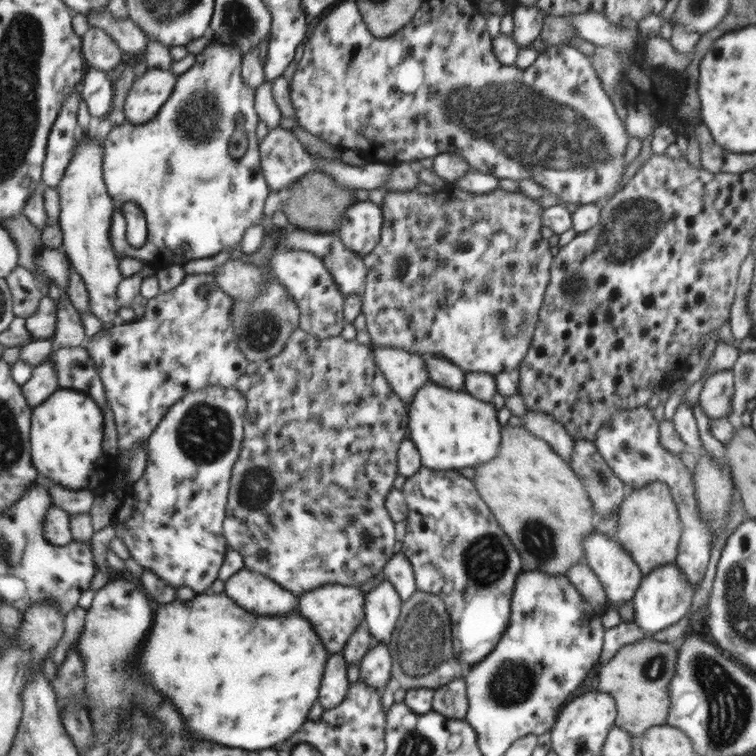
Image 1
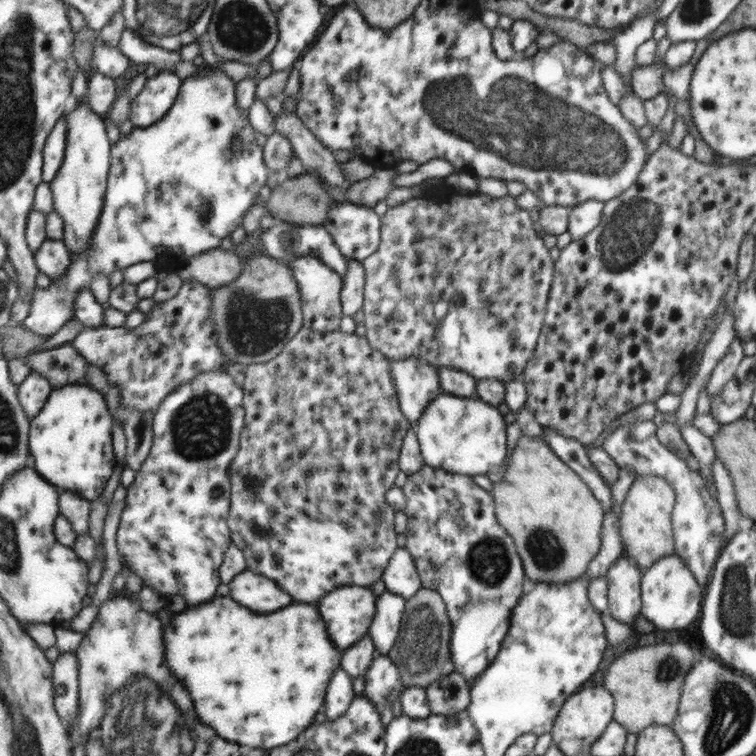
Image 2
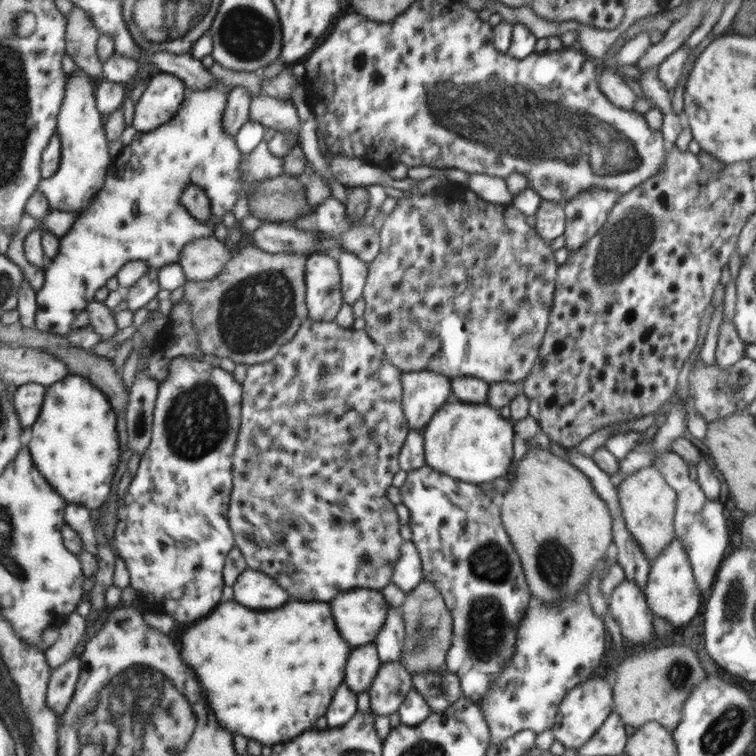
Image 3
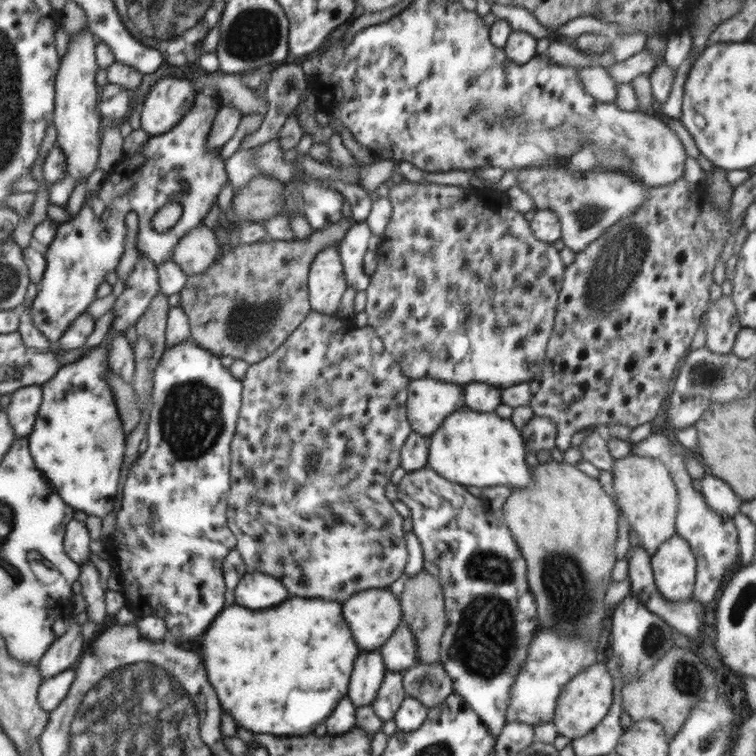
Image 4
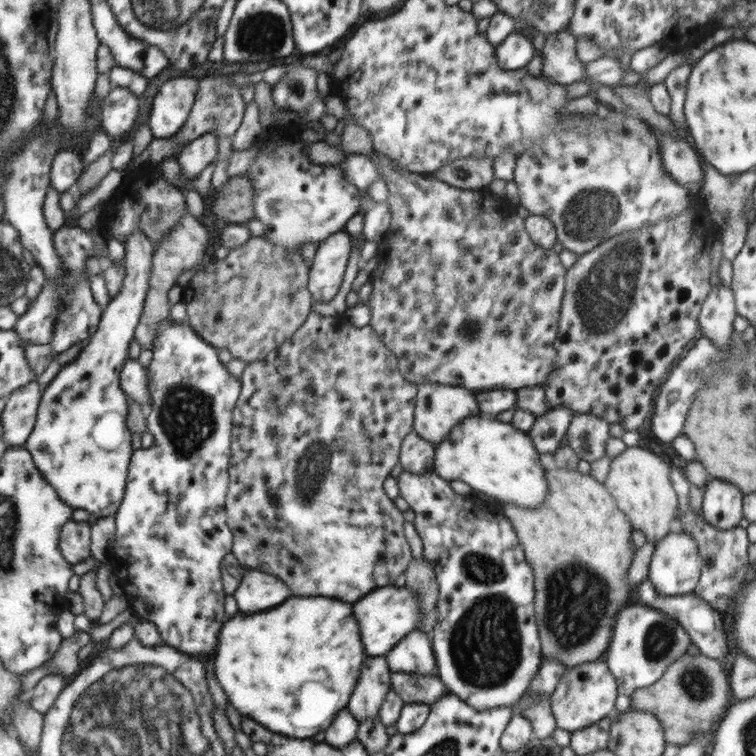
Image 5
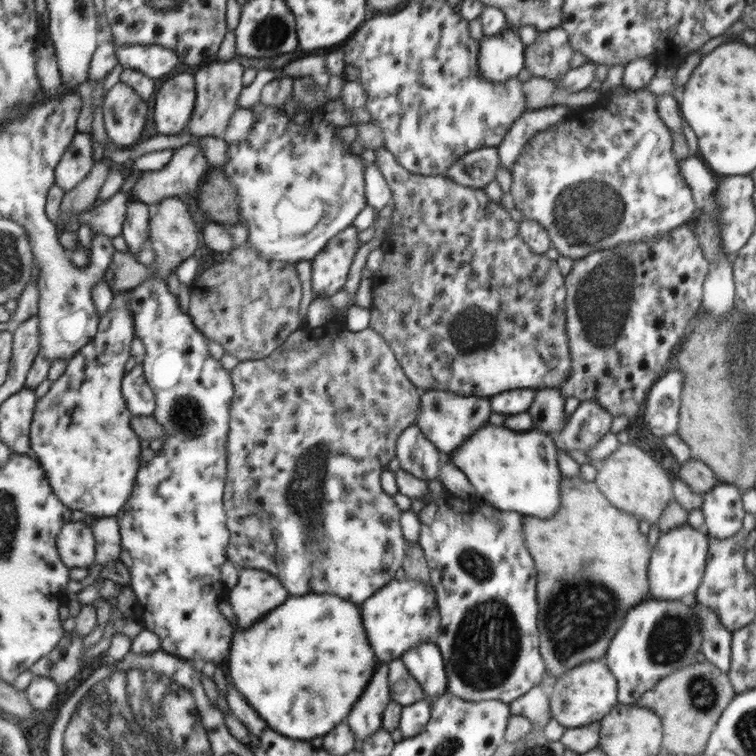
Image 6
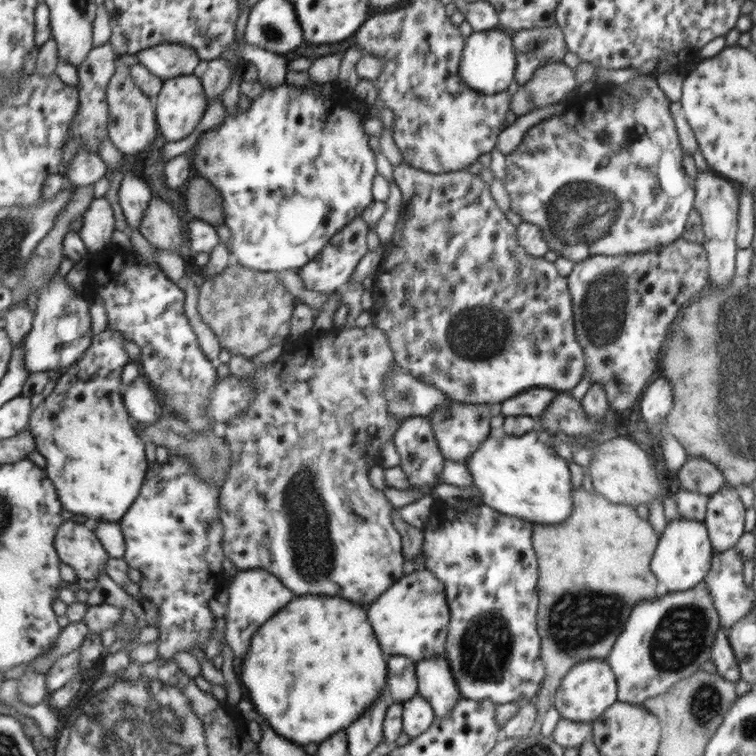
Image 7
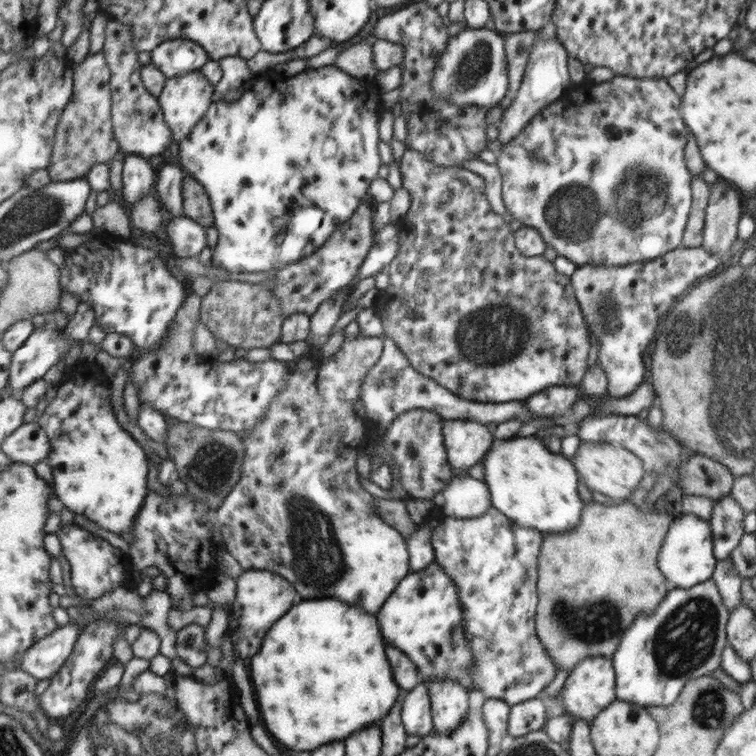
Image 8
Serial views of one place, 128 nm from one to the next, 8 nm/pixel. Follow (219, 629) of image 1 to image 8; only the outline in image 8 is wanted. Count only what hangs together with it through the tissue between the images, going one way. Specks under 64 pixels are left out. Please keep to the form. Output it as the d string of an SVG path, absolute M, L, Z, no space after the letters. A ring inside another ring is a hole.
M334 598L302 600L292 606L292 614L284 614L271 628L272 634L264 638L264 650L252 658L249 678L268 733L284 746L312 752L332 741L347 740L360 730L381 725L402 697L384 654L378 622L362 608Z

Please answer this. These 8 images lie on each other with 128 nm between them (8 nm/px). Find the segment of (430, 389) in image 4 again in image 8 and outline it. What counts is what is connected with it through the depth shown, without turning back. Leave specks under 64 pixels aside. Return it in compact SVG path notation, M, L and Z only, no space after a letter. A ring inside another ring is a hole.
M443 419L446 448L456 474L465 474L492 446L488 425L468 419Z

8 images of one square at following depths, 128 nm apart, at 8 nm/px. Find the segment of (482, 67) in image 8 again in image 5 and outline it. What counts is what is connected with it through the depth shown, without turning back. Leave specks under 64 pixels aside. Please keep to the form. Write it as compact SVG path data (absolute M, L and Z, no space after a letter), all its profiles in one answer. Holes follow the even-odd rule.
M518 33L509 34L494 48L494 53L499 57L499 65L506 70L526 67L537 52L532 40L524 34Z

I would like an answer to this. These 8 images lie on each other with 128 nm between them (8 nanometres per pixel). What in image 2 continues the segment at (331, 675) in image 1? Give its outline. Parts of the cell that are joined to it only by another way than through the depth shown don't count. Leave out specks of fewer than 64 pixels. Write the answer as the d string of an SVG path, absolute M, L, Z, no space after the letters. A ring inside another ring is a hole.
M339 666L327 689L324 710L328 720L337 720L342 717L342 714L350 707L354 697L355 692L350 675Z

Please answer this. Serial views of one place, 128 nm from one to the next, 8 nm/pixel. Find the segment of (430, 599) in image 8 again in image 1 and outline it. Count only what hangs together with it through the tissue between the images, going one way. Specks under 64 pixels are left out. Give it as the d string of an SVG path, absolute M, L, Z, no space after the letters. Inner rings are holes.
M328 583L299 597L300 610L298 610L298 614L304 616L306 620L312 618L312 627L319 634L323 646L334 655L346 648L347 642L355 634L356 629L364 624L366 619L365 603L366 594L363 594L360 588Z

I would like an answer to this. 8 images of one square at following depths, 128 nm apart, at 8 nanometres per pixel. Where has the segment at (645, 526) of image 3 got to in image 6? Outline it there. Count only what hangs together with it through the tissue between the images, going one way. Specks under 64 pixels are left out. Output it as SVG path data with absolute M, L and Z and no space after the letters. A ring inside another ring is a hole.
M632 443L620 444L614 453L602 460L595 481L612 505L636 518L646 518L651 525L657 524L672 500L672 480L668 472L650 454L640 450L638 445L632 446Z

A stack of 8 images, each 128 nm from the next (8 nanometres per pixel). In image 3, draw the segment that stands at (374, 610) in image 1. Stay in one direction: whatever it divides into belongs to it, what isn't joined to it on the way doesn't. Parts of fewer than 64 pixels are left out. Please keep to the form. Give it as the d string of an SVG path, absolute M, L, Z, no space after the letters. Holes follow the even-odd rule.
M392 608L387 614L387 621L383 630L374 642L378 648L379 659L382 663L396 662L400 659L400 652L404 645L405 630L401 608Z

